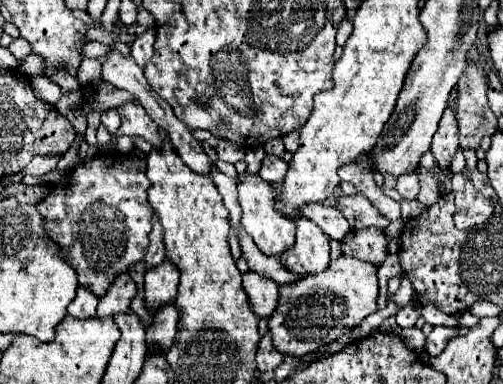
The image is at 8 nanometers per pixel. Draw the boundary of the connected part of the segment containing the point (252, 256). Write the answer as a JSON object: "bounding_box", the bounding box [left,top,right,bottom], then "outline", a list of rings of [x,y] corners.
{"bounding_box":[238,229,302,285],"outline":[[[238,229],[238,241],[240,241],[242,257],[248,261],[250,271],[264,275],[278,285],[286,285],[286,283],[294,283],[294,281],[302,279],[300,275],[288,271],[278,257],[268,257],[264,253],[260,253],[260,249],[256,249],[256,243],[252,241],[252,237],[248,237],[248,233],[244,233],[244,229]]]}

